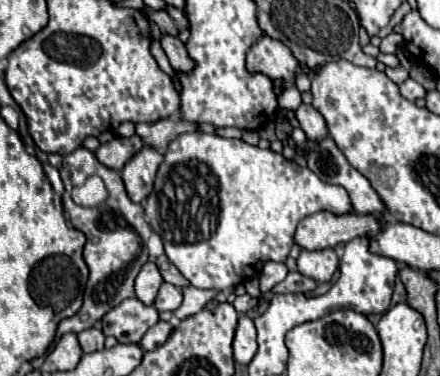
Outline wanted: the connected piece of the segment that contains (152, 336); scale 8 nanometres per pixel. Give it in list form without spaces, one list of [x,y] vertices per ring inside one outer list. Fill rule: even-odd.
[[[159,321],[157,325],[149,327],[147,333],[143,335],[143,339],[139,341],[141,349],[143,349],[143,351],[153,351],[153,349],[157,349],[157,345],[163,345],[163,343],[165,343],[165,337],[169,337],[171,331],[173,331],[173,327],[171,327],[169,323]]]

